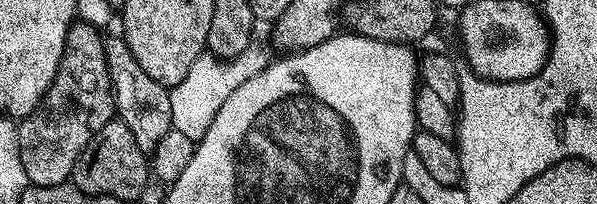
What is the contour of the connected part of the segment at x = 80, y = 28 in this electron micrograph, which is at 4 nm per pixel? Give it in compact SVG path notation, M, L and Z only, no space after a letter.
M87 22L71 25L53 84L39 101L39 107L18 123L21 164L30 185L64 185L89 140L116 117L115 91L103 47L105 38L99 34L102 33Z

